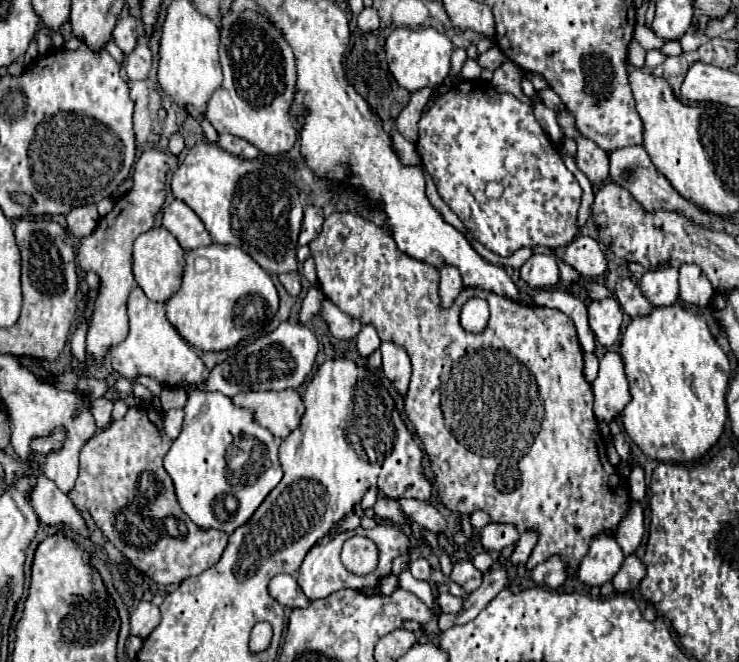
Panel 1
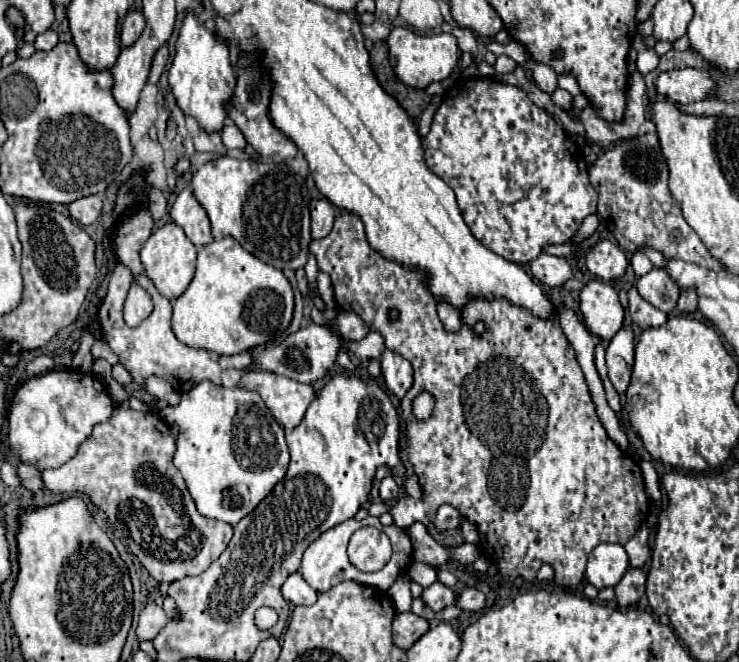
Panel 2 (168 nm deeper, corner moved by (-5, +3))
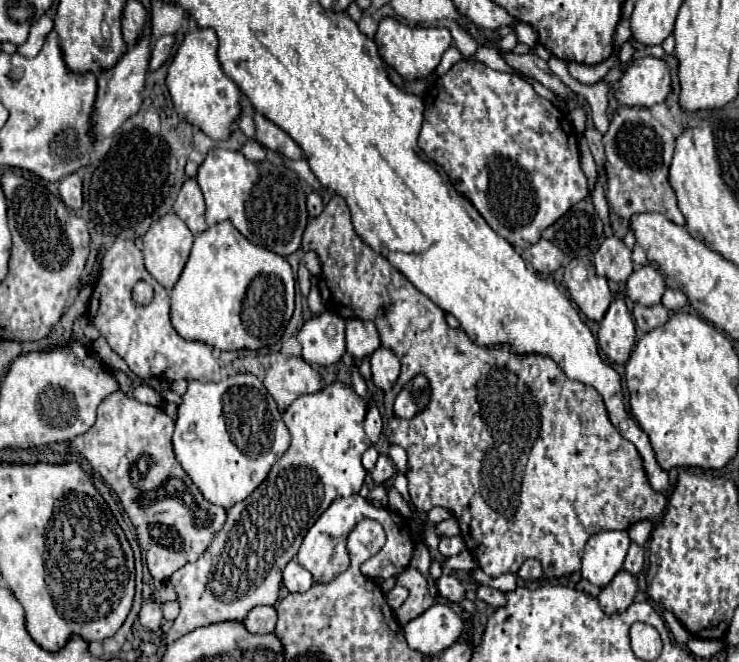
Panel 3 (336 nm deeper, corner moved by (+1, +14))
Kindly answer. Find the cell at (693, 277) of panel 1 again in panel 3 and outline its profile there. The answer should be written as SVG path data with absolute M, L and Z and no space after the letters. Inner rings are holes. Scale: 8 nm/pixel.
M667 288L665 294L663 294L663 300L661 300L669 310L677 312L681 310L683 306L687 306L687 296L683 290L673 290L673 288Z

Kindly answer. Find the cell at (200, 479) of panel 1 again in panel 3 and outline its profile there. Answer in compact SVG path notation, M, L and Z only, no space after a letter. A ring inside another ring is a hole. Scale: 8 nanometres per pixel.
M237 374L221 382L189 382L187 392L181 396L181 404L177 408L173 452L187 476L211 504L229 510L233 504L243 502L267 478L271 466L283 456L287 448L289 432L281 420L277 404L253 374Z

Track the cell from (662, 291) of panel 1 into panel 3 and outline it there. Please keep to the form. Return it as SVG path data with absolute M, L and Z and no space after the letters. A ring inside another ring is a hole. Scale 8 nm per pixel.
M651 264L635 270L627 280L627 296L643 306L659 304L663 292L665 292L665 280L661 272Z

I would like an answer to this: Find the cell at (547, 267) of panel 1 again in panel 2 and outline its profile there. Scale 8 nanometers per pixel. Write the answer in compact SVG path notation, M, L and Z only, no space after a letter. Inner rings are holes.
M541 253L535 261L529 263L529 269L535 279L539 279L543 285L549 287L563 285L571 277L571 267L565 261L565 257L557 257L549 253Z

